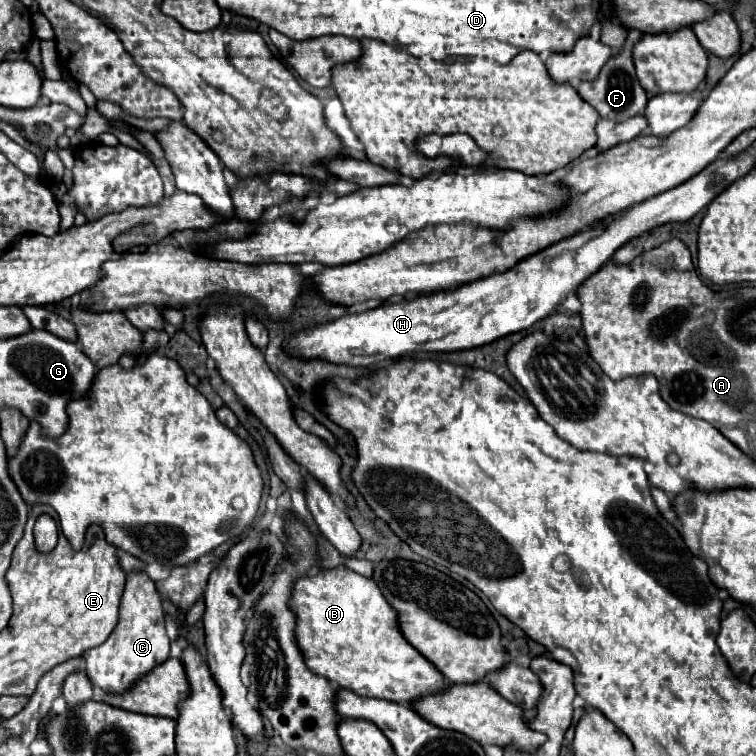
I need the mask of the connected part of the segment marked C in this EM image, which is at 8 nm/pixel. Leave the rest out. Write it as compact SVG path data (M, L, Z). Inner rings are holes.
M130 573L126 577L126 589L120 601L120 619L110 637L84 653L86 675L90 683L104 693L126 693L138 679L162 665L170 657L170 639L164 627L162 599L154 587L154 581L144 573Z

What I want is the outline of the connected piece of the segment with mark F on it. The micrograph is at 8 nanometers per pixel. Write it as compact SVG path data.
M624 47L624 55L614 55L610 57L610 61L602 67L600 75L596 81L592 83L580 83L578 85L578 93L584 101L588 101L602 119L610 119L610 121L628 121L636 115L642 115L648 103L648 95L646 91L640 87L640 81L636 79L636 71L632 65L632 53L626 51Z

